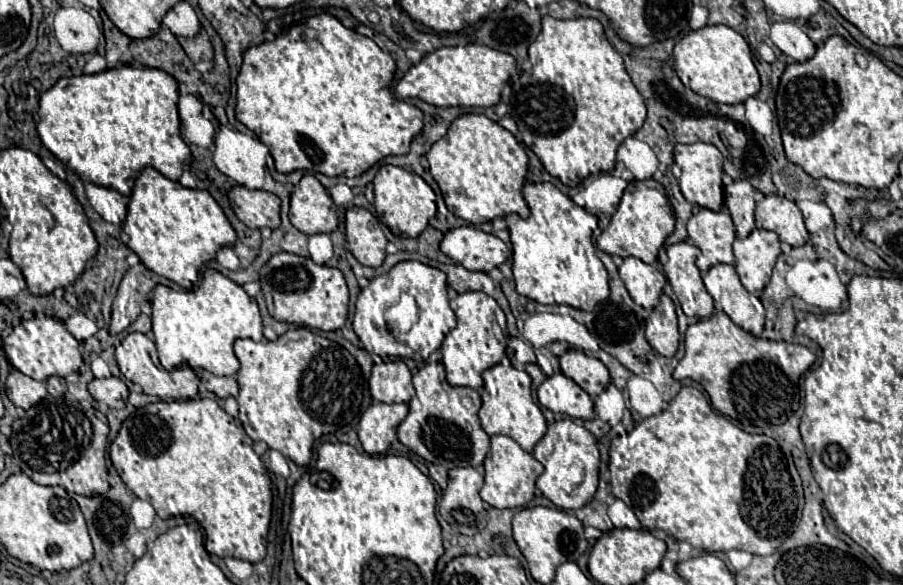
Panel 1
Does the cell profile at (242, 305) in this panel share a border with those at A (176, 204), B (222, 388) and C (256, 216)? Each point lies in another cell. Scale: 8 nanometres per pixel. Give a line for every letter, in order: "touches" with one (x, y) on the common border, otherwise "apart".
A: touches (199, 282)
B: touches (216, 374)
C: apart

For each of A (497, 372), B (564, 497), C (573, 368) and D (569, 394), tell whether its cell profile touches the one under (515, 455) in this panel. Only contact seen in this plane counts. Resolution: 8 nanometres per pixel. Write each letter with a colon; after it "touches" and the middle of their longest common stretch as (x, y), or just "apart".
A: touches (514, 440)
B: touches (540, 464)
C: apart
D: apart

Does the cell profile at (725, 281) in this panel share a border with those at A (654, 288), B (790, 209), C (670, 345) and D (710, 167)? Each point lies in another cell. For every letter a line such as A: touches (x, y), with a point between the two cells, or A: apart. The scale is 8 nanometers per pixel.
A: apart
B: apart
C: apart
D: apart

